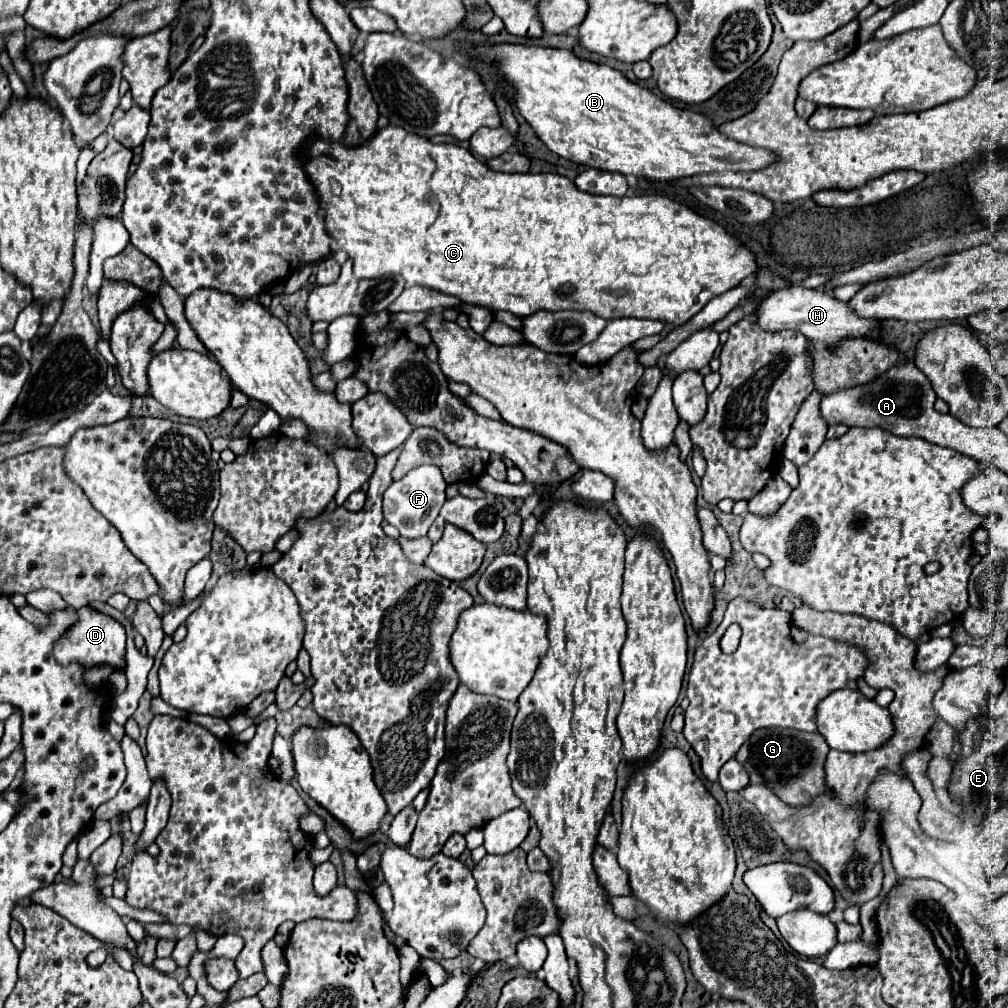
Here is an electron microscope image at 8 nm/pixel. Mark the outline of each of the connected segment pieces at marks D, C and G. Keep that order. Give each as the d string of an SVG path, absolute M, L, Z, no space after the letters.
M83 607L79 611L79 621L69 629L69 635L65 635L57 643L55 657L61 665L67 665L71 661L79 661L85 667L101 665L101 663L125 667L125 629L113 617L99 613L91 607Z
M385 127L375 133L373 139L363 145L349 149L343 141L327 143L315 139L305 147L305 171L315 185L321 197L321 209L325 211L325 225L329 235L333 237L333 251L345 249L353 259L353 271L359 279L373 279L387 273L403 275L407 286L425 285L437 289L441 293L451 293L461 297L463 301L473 301L477 305L485 305L493 311L509 311L519 317L529 317L537 311L591 311L603 319L619 319L619 317L637 317L637 319L655 319L665 323L665 331L673 331L675 327L687 323L693 315L697 315L713 297L737 287L745 277L757 273L755 253L747 249L737 237L725 231L719 223L709 217L703 217L691 211L687 205L681 205L669 197L661 195L635 195L635 197L601 197L579 191L573 181L557 173L497 173L491 171L483 161L473 157L467 149L441 143L435 145L425 137L417 137L407 133L401 127Z
M759 729L737 751L735 759L745 767L751 783L773 789L787 805L807 805L819 793L825 793L825 755L829 745L819 733L797 733L793 729Z

